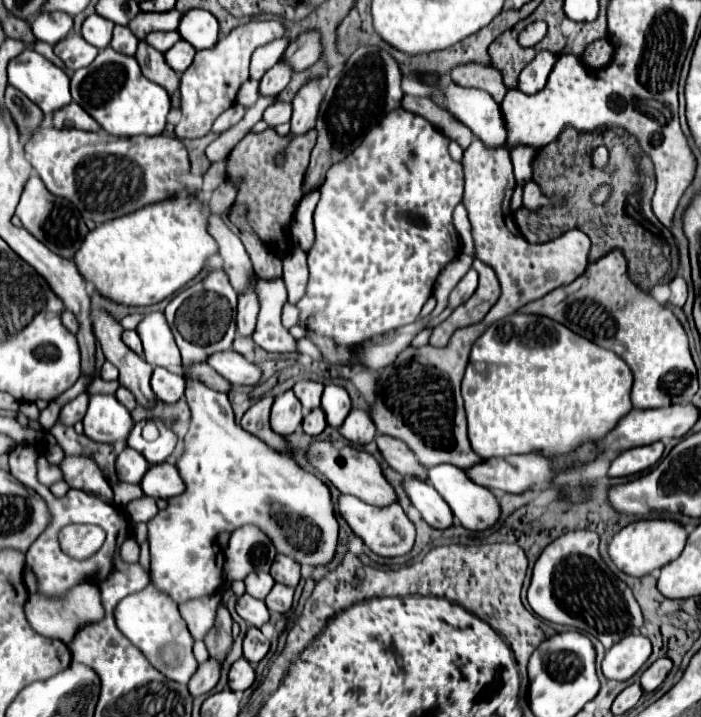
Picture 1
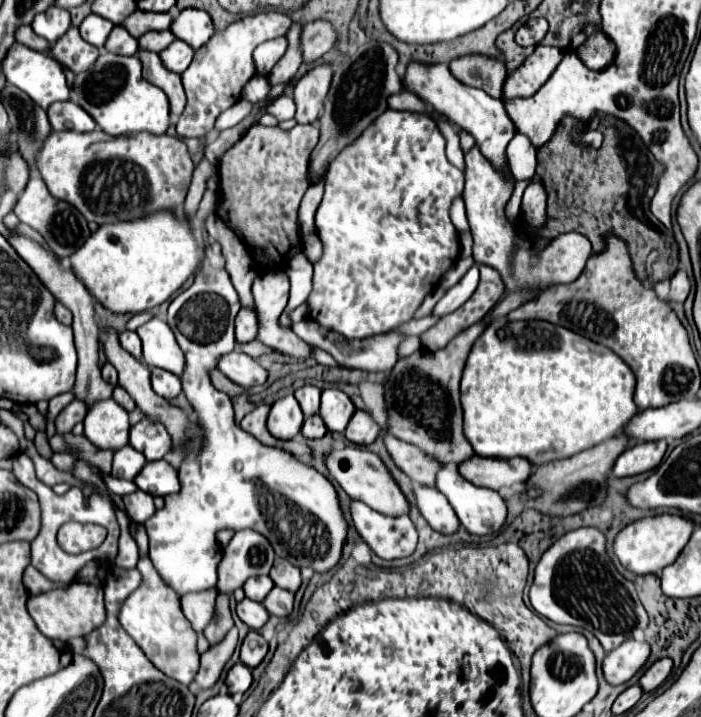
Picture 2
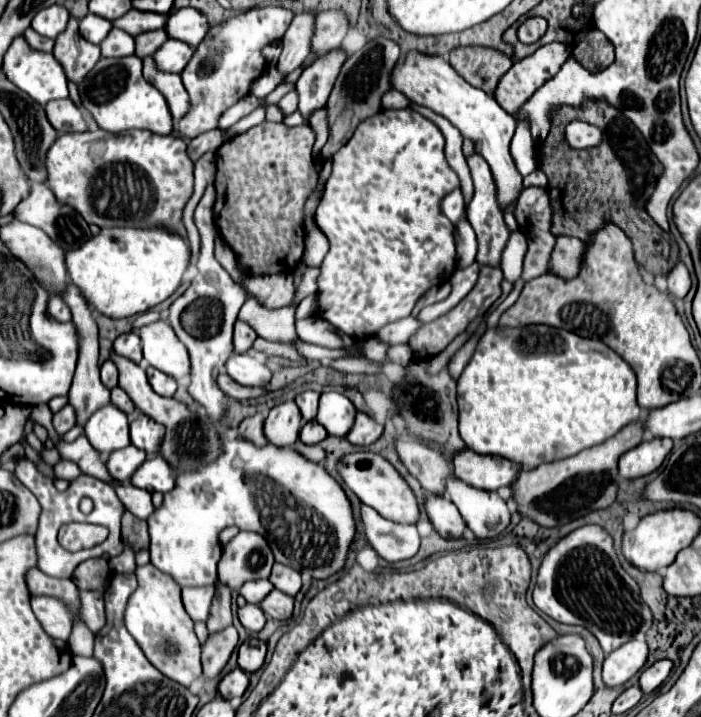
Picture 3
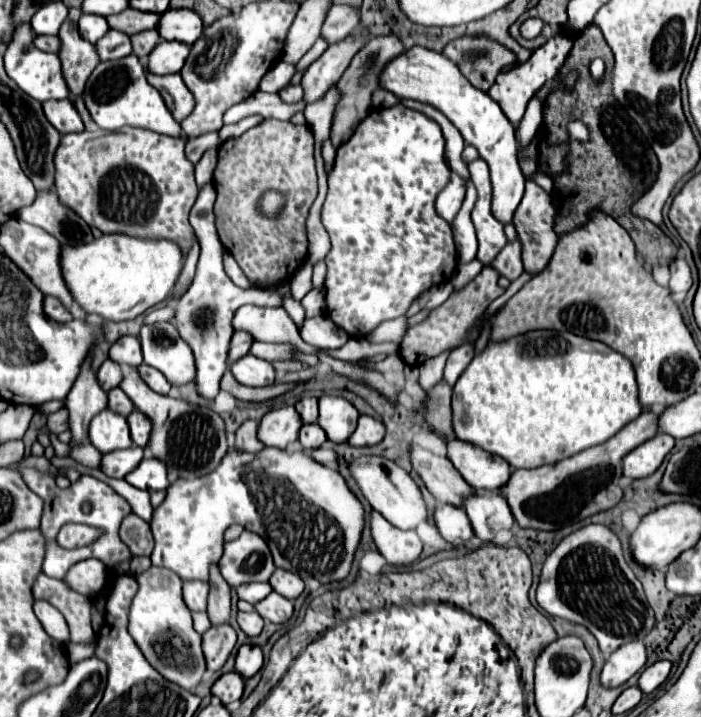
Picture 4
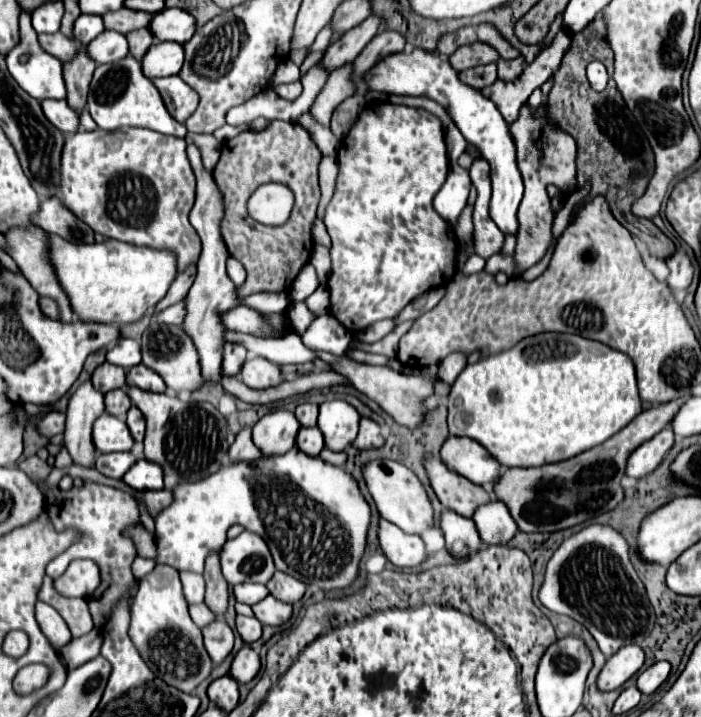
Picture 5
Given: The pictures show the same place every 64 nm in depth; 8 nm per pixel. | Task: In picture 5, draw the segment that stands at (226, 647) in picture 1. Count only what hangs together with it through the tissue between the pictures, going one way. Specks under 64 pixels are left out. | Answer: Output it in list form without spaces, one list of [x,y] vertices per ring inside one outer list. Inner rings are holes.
[[[208,556],[204,580],[206,580],[206,606],[220,618],[228,610],[228,584],[220,572],[218,556]]]

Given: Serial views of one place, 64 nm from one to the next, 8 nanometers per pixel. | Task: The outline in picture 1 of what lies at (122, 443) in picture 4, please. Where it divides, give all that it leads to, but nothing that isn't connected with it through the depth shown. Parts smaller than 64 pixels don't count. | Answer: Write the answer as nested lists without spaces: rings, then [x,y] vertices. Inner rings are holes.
[[[94,394],[90,396],[88,412],[84,416],[84,434],[90,440],[116,444],[124,442],[134,422],[130,412],[116,400],[114,394]]]

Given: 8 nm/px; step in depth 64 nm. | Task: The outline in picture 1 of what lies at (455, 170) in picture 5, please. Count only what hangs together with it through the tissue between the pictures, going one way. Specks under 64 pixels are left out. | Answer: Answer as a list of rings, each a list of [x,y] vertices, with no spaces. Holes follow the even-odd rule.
[[[462,204],[456,206],[454,210],[454,228],[456,232],[460,234],[460,242],[462,242],[462,252],[468,254],[468,256],[474,256],[474,240],[472,240],[472,228],[470,228],[470,222],[468,222],[468,216],[466,216],[466,210]]]

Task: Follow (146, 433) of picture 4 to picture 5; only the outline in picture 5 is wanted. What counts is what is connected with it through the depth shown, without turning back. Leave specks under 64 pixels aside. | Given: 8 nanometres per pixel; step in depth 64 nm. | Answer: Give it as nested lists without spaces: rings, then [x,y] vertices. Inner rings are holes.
[[[132,406],[130,412],[128,412],[128,420],[126,420],[130,432],[132,432],[132,438],[136,440],[136,444],[142,444],[144,442],[144,432],[146,432],[146,420],[142,416],[142,412]]]

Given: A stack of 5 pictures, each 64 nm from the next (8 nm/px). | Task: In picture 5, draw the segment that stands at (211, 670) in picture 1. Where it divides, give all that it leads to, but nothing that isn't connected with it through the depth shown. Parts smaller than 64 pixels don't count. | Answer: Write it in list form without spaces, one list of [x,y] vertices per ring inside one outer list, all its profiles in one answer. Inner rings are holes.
[[[214,620],[202,630],[202,636],[212,664],[218,666],[220,662],[224,662],[224,658],[232,652],[234,646],[234,632],[226,624],[226,620]]]

